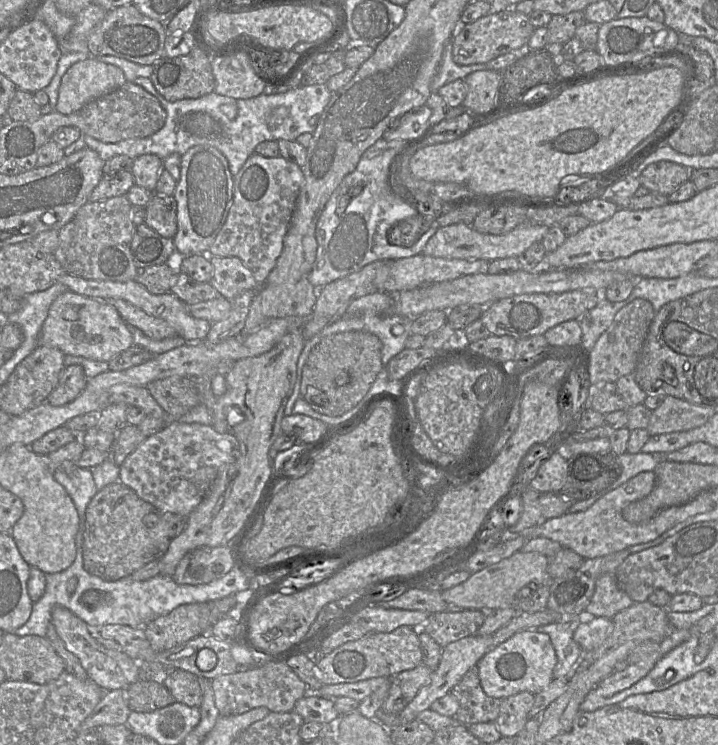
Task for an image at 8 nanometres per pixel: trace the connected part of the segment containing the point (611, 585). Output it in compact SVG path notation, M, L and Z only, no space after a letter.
M605 573L596 581L595 591L585 609L585 615L612 619L633 603L629 595L620 588L616 574Z

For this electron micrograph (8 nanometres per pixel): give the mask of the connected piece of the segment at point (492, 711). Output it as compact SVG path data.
M478 667L471 668L450 693L457 699L456 721L463 725L495 722L502 699L488 696L480 682Z

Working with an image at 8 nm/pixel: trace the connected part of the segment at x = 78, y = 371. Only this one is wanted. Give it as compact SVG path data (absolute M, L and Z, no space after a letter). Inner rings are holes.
M80 365L65 366L58 383L45 402L61 406L73 401L85 388L88 378Z

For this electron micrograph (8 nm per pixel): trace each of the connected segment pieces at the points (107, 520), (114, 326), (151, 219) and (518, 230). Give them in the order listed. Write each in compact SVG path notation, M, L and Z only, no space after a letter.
M119 480L98 490L91 499L85 513L83 535L83 567L91 575L106 581L114 581L132 575L147 563L160 560L166 553L170 542L186 527L187 516L159 512L152 504L141 499L131 488Z
M66 290L52 302L39 344L57 348L65 355L108 362L133 344L133 336L129 325L113 305Z
M153 193L144 224L161 236L173 239L177 233L177 202L173 196Z
M530 218L528 221L502 235L483 234L465 223L452 224L439 227L435 234L428 240L422 253L427 256L447 259L483 259L486 261L518 257L533 243L540 242L548 230L548 226L538 225L530 221Z

